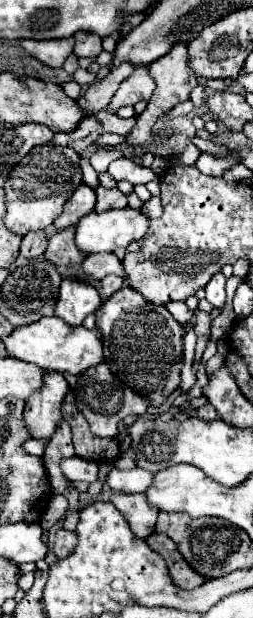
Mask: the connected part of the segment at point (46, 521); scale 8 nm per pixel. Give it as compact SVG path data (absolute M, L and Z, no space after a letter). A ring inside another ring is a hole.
M53 495L47 509L45 509L40 525L43 530L49 530L56 522L58 522L68 509L68 501L63 495Z

